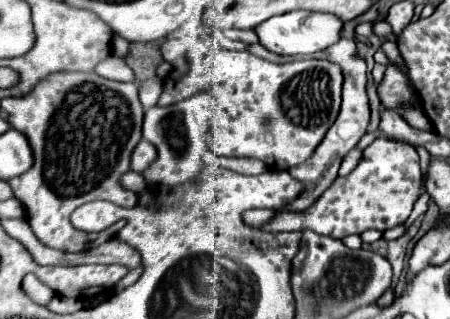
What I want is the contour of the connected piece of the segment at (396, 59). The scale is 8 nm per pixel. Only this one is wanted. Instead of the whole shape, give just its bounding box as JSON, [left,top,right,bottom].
[382,40,408,76]

